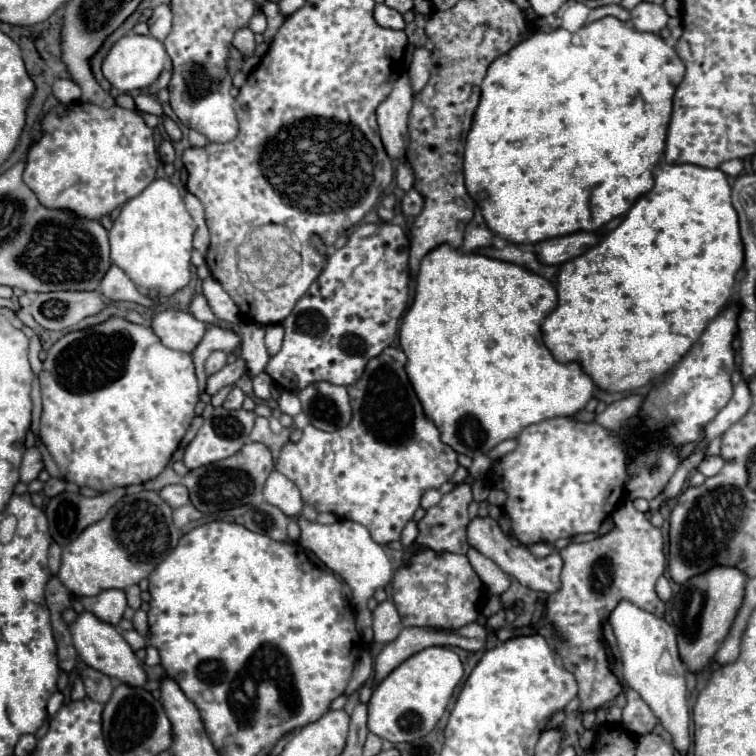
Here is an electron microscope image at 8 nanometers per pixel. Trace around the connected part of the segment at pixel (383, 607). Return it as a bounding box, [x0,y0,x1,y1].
[372,601,402,643]

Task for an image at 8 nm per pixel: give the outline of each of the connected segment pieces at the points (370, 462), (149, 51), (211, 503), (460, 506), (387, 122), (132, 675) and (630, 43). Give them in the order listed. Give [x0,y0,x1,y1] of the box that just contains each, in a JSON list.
[[276,347,458,545],[102,35,166,91],[144,443,274,513],[416,483,473,554],[378,75,412,159],[70,611,146,685],[464,17,684,245]]

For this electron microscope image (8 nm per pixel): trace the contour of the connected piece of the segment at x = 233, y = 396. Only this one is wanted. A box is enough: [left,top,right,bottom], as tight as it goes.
[224,387,244,409]

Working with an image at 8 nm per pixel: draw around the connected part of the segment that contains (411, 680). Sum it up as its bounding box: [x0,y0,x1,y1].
[368,647,462,743]

